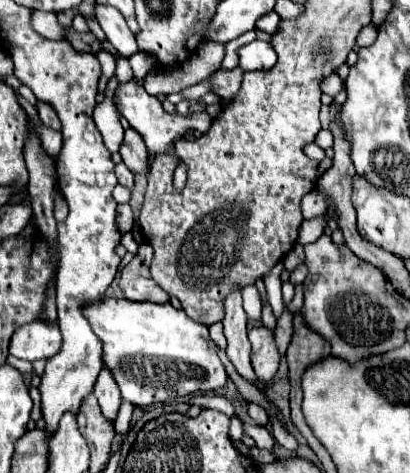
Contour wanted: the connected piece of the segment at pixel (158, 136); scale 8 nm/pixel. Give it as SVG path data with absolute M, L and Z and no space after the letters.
M128 81L126 85L118 87L116 95L118 95L118 109L120 109L120 113L126 117L130 127L142 135L148 153L154 155L154 157L162 155L162 153L174 155L174 143L178 139L182 139L186 131L193 129L204 134L210 129L212 124L212 119L207 112L192 116L170 115L170 113L166 113L162 109L162 103L156 97L148 95L144 91L144 87L140 83L136 83L136 81Z

